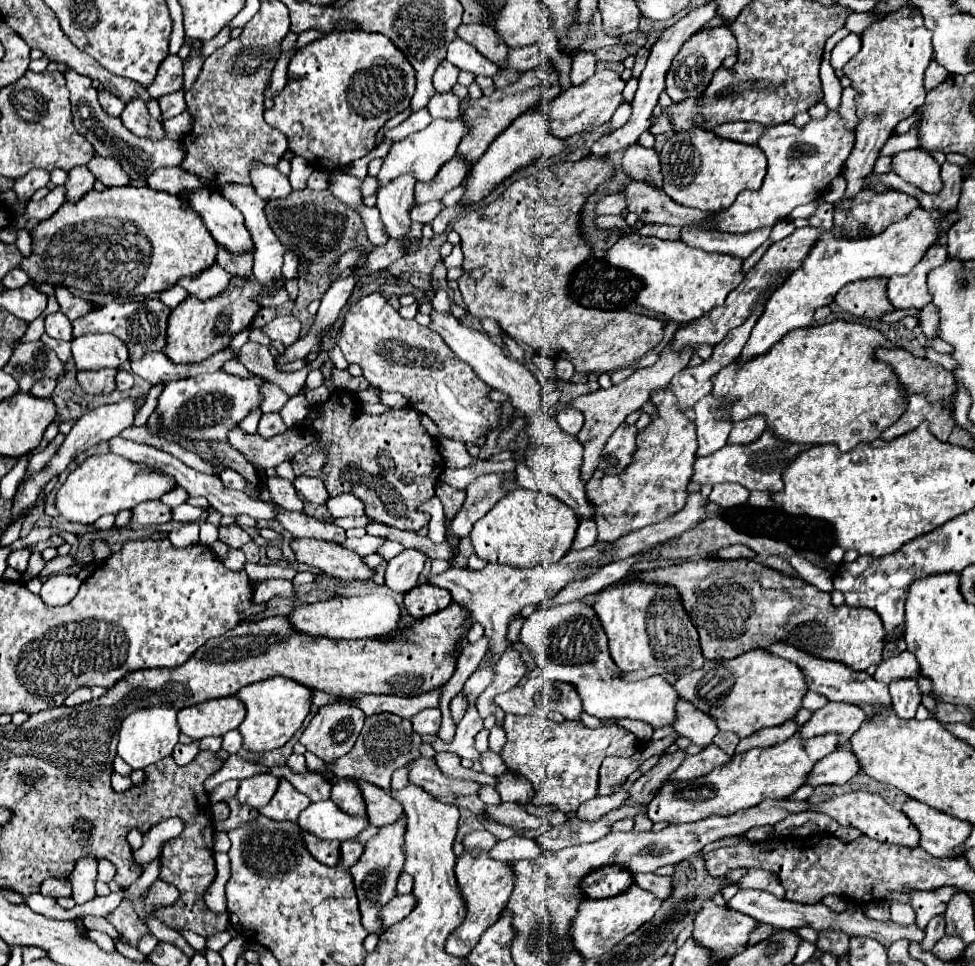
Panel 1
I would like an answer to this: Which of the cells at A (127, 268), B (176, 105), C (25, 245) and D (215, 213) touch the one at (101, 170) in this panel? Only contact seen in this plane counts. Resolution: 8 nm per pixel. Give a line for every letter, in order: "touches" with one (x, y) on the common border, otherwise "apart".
A: touches (117, 186)
B: apart
C: apart
D: apart

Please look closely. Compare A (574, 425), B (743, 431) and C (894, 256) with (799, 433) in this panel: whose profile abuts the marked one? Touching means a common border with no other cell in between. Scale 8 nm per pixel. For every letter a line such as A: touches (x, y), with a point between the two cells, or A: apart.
A: apart
B: touches (751, 415)
C: touches (773, 345)

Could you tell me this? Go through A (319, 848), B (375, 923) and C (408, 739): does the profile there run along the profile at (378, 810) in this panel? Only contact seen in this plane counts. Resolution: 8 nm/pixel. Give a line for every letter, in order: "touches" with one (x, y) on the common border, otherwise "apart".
A: apart
B: touches (391, 824)
C: touches (374, 784)

